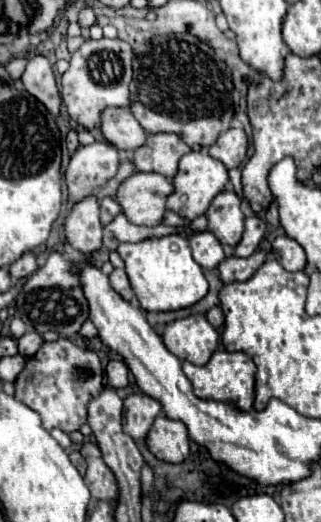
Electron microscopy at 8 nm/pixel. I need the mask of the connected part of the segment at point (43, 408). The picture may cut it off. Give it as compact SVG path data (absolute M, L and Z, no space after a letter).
M58 339L58 341L52 341L52 343L44 343L40 347L40 351L34 357L28 359L26 367L20 371L20 375L16 379L16 399L22 401L24 405L28 405L30 409L34 409L42 417L42 425L48 431L58 427L64 433L78 431L86 423L86 405L92 397L98 395L100 389L102 389L102 365L100 365L98 355L94 351L76 347L68 339Z

